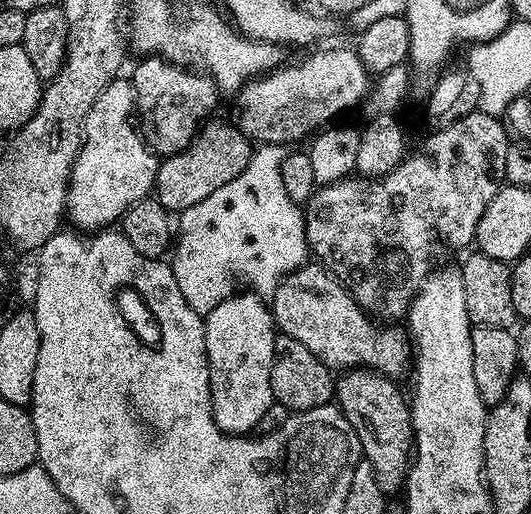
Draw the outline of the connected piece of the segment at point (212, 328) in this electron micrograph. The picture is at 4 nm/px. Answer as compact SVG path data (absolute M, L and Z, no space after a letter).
M242 290L237 294L230 295L226 300L220 302L213 310L205 313L206 321L206 353L208 354L208 366L210 367L210 405L214 408L214 420L224 432L231 434L248 434L269 410L270 404L275 403L274 395L272 394L272 382L270 375L272 374L272 366L276 355L276 347L274 348L274 332L276 336L276 325L274 322L274 313L268 307L267 301L261 296L255 296L253 291Z

